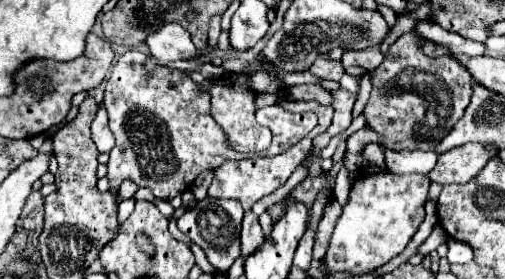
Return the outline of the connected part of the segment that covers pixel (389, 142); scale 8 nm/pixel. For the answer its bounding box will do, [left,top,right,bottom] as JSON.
[364,31,474,151]

